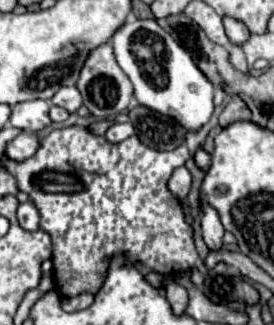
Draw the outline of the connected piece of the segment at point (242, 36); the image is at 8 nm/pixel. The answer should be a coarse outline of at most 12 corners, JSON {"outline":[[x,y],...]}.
{"outline":[[224,18],[226,36],[236,46],[250,38],[248,28],[234,18]]}

